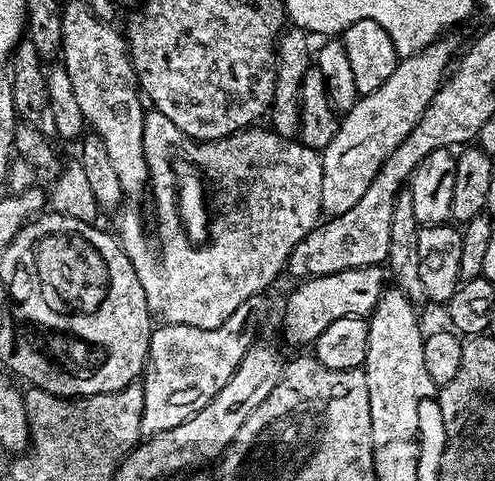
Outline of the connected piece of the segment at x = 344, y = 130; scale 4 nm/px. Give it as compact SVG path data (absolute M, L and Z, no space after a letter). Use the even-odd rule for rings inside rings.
M448 40L431 42L422 52L409 58L400 58L394 72L390 72L386 84L382 84L382 88L377 88L375 92L359 95L356 103L339 119L334 140L330 140L330 144L322 152L322 211L325 215L335 216L350 212L350 208L354 208L354 204L358 204L358 200L366 196L366 188L370 188L374 176L378 176L390 152L394 152L394 148L398 148L398 144L402 144L402 140L410 136L410 132L426 112L430 100L445 81L446 71L453 65L452 53L456 46L452 42L444 41Z

